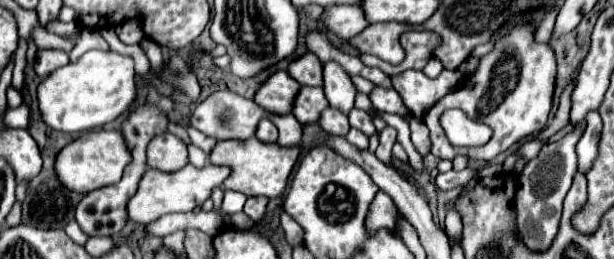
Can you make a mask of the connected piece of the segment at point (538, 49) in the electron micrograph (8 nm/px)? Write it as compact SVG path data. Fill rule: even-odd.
M509 23L507 31L503 35L497 35L495 47L479 59L479 65L471 75L465 77L463 85L437 101L427 115L425 115L425 125L431 131L431 153L439 159L453 159L455 155L467 155L469 159L479 159L479 161L491 161L499 153L507 151L511 145L515 145L519 139L529 137L539 133L549 117L551 105L553 105L553 91L555 91L555 79L557 79L557 61L555 61L555 51L547 43L537 43L535 41L535 29L531 23ZM447 109L463 109L467 117L487 123L493 129L493 137L487 145L483 147L473 147L473 149L457 149L453 147L441 125L439 117Z

